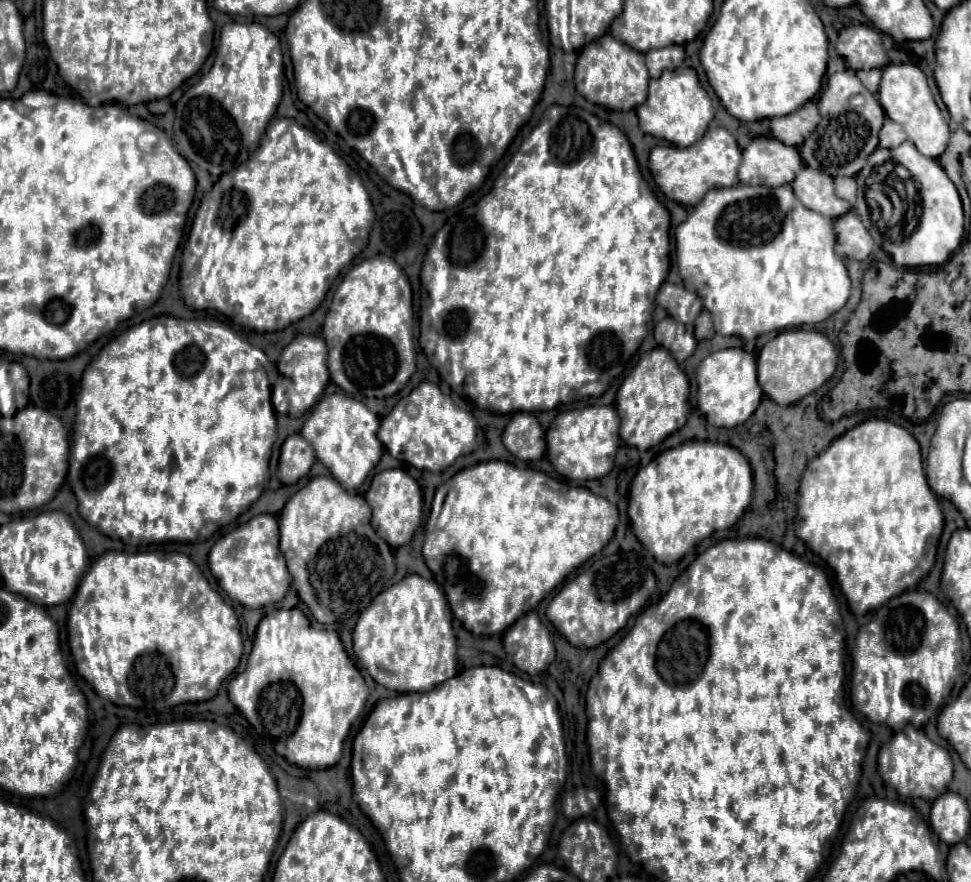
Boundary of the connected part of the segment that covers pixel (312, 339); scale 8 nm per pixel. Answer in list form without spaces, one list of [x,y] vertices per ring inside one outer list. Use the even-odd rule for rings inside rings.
[[[300,335],[296,337],[280,355],[277,362],[278,371],[282,376],[282,385],[272,385],[271,401],[277,414],[300,417],[308,409],[316,405],[320,399],[326,383],[328,383],[328,367],[326,367],[326,345],[324,339],[318,335]],[[286,389],[286,391],[284,391]]]

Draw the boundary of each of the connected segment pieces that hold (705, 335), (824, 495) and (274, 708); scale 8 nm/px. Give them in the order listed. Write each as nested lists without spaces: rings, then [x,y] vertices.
[[[704,309],[700,315],[698,315],[698,319],[696,319],[696,331],[694,331],[694,335],[696,335],[696,339],[700,341],[700,339],[710,339],[710,337],[714,337],[715,331],[714,327],[712,327],[712,319],[710,319],[710,313]]]
[[[868,419],[840,435],[826,451],[812,459],[800,481],[796,535],[834,571],[854,615],[875,610],[884,601],[918,585],[934,565],[944,515],[924,477],[916,439],[900,425]]]
[[[294,607],[276,609],[260,621],[250,653],[250,669],[246,665],[246,671],[230,681],[228,697],[252,727],[254,723],[258,727],[258,721],[262,723],[264,731],[274,741],[276,753],[282,755],[288,763],[302,769],[326,769],[338,763],[342,755],[342,743],[368,699],[368,687],[360,671],[348,659],[338,633],[328,629],[314,629],[308,617]]]

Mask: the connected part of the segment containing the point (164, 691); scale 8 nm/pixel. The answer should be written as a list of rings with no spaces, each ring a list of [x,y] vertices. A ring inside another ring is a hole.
[[[108,551],[94,559],[88,572],[84,575],[68,611],[68,645],[76,663],[76,671],[80,677],[84,677],[100,697],[112,701],[120,707],[136,707],[136,709],[164,709],[172,708],[182,703],[196,703],[212,699],[222,681],[232,675],[240,663],[242,657],[242,635],[240,625],[234,609],[222,601],[222,597],[210,586],[201,570],[185,554],[180,552],[136,552]]]

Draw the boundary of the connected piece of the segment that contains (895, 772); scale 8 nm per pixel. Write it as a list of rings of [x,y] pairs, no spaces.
[[[906,725],[904,731],[894,735],[892,741],[880,749],[878,771],[880,771],[880,777],[886,783],[890,783],[900,795],[934,801],[940,793],[946,791],[952,779],[952,757],[948,749],[932,743],[922,729]]]

